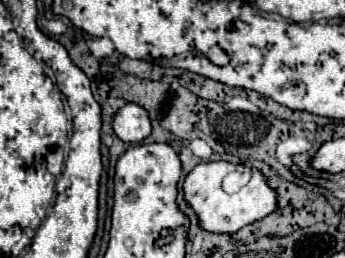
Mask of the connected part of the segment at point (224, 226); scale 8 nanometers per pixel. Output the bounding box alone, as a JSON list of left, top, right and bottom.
[183,162,277,234]

